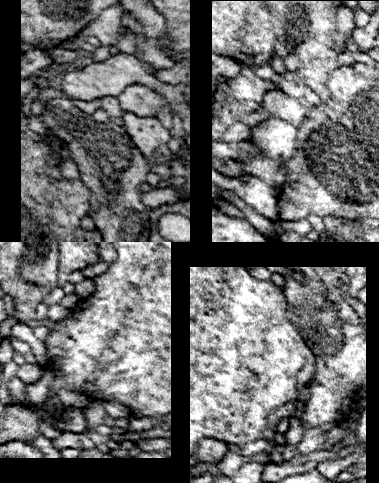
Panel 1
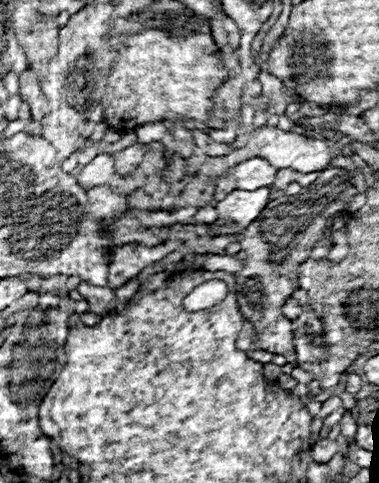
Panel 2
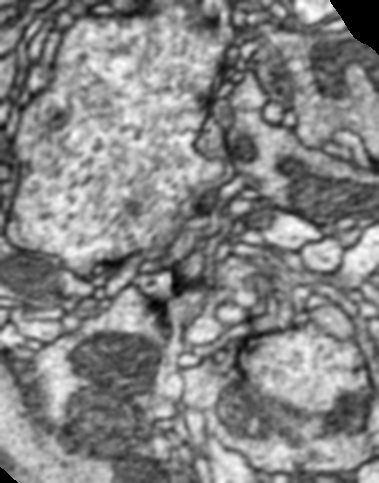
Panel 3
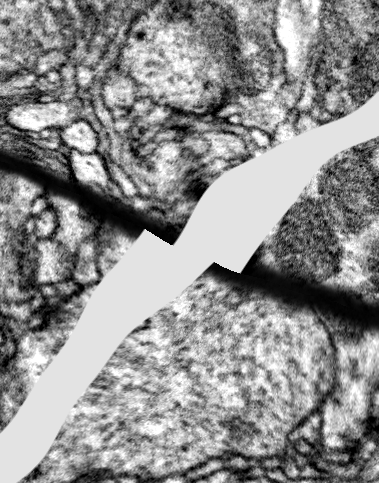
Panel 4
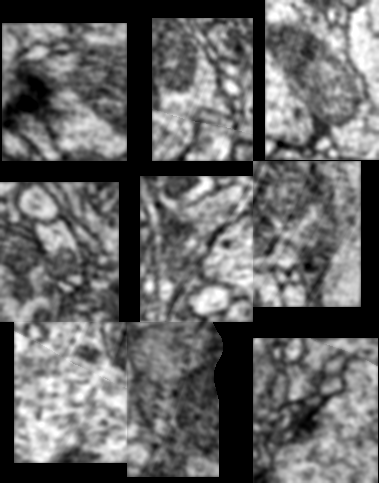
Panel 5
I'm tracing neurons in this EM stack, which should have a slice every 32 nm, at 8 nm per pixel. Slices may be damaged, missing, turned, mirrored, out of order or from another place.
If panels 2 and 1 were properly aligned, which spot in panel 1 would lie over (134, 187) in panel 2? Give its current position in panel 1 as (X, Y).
(242, 121)

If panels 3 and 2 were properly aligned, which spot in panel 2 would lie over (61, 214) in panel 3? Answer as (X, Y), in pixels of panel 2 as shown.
(92, 404)

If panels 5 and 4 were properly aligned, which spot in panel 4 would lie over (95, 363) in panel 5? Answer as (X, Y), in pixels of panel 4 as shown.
(298, 320)

